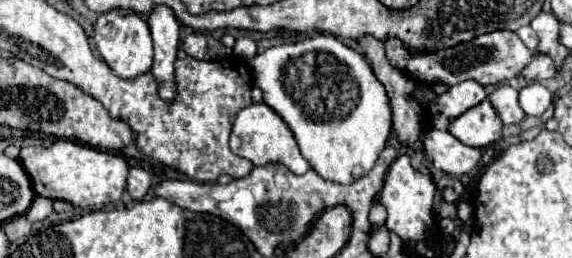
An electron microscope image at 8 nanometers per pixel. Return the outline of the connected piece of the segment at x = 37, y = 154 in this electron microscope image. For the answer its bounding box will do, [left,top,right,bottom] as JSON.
[20,141,128,207]

